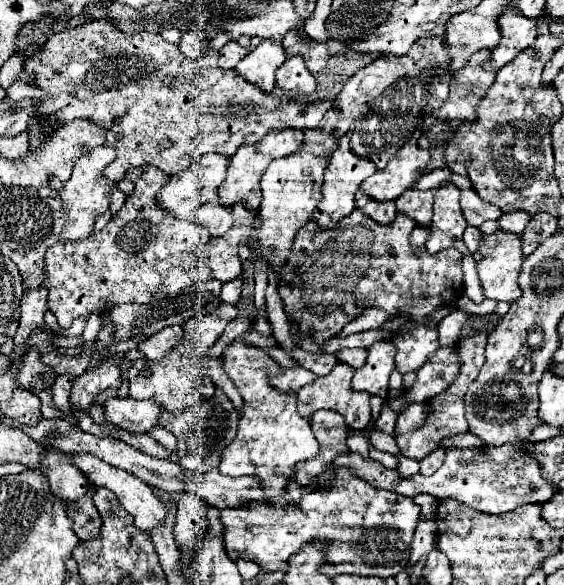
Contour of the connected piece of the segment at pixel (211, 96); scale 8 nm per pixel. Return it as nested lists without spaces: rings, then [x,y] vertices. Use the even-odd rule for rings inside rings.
[[[96,19],[48,39],[46,45],[24,63],[22,79],[30,77],[32,85],[46,93],[44,99],[34,101],[34,119],[60,123],[90,119],[106,131],[106,143],[116,149],[116,159],[102,175],[114,183],[122,181],[128,169],[144,163],[166,171],[166,175],[176,175],[188,169],[190,163],[200,161],[206,153],[232,157],[240,145],[258,143],[272,129],[314,129],[324,113],[332,109],[332,101],[302,105],[272,93],[262,93],[248,81],[242,81],[242,77],[234,77],[232,71],[220,69],[216,61],[218,53],[212,49],[208,49],[202,59],[186,59],[178,45],[170,45],[160,33],[142,31],[126,35],[114,29],[106,19]],[[164,139],[170,139],[174,147],[160,151],[158,143]]]

